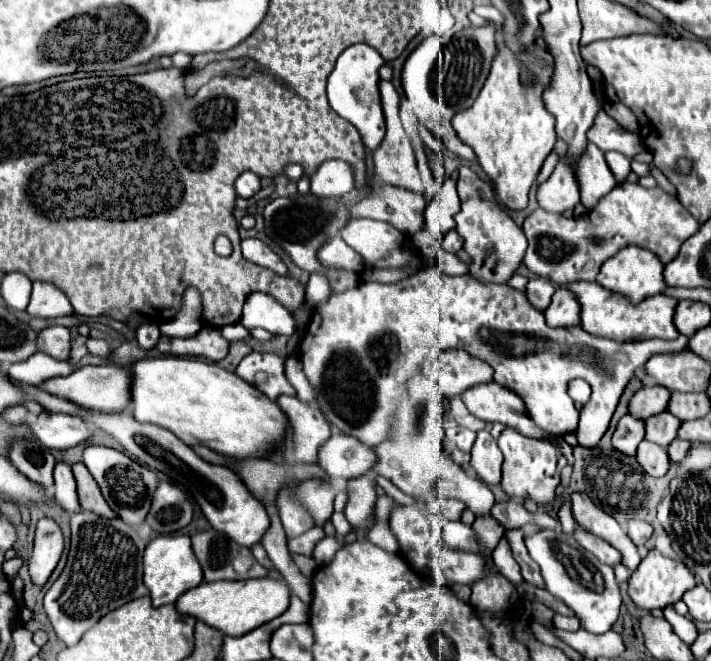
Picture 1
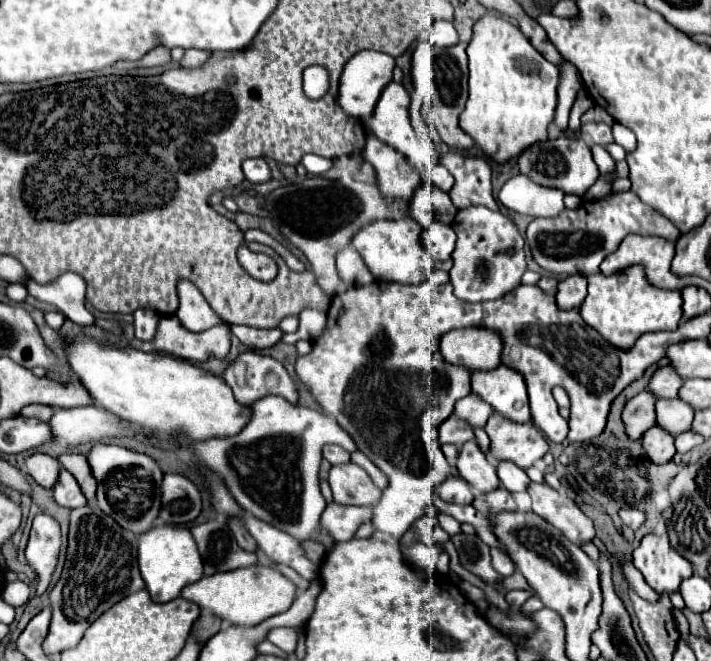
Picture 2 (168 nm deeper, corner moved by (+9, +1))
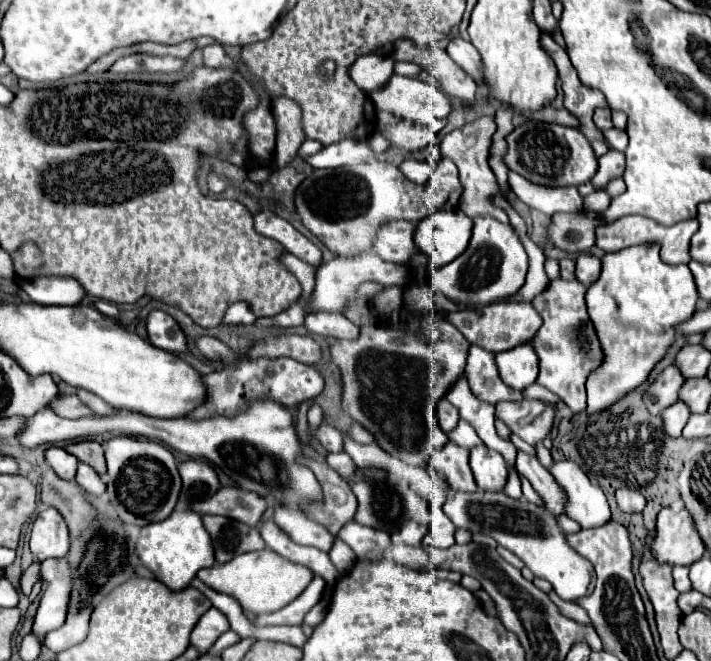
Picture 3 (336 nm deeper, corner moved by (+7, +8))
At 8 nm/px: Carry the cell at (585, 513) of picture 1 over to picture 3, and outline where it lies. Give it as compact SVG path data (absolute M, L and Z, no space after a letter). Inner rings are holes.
M522 344L514 350L498 354L496 368L506 386L514 388L516 392L524 392L536 382L538 358L530 344Z

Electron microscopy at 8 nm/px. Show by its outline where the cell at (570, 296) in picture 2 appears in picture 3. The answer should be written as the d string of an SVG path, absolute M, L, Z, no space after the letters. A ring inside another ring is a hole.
M580 254L576 260L576 280L584 286L590 286L594 280L598 280L600 274L600 258L594 258L592 254Z

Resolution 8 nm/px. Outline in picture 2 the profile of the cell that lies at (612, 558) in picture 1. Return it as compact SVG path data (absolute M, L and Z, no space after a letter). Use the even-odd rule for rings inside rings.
M532 483L526 487L532 497L532 511L544 517L550 525L556 525L572 543L580 545L582 541L592 541L594 525L580 511L578 503L574 503L564 491L556 491L546 483Z

